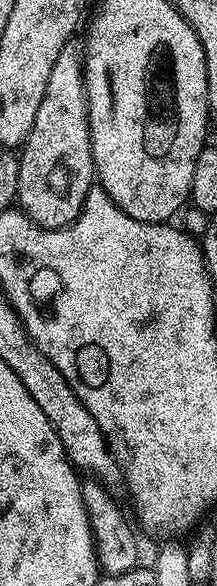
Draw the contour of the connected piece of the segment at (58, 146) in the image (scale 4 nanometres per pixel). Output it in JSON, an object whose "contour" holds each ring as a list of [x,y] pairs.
{"contour":[[[71,40],[59,52],[55,65],[51,67],[51,76],[47,80],[47,88],[43,92],[43,100],[39,103],[39,112],[35,112],[35,124],[31,124],[31,132],[26,136],[19,150],[19,188],[16,205],[35,224],[44,230],[62,230],[70,226],[79,216],[85,197],[95,185],[93,169],[93,153],[89,139],[89,95],[85,80],[86,47]]]}

